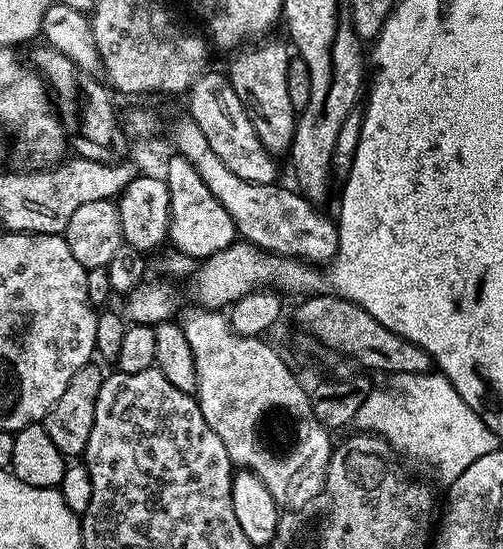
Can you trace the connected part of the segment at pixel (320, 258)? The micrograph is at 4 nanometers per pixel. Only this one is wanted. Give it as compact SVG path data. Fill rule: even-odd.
M183 116L172 124L171 142L175 145L174 153L197 168L197 176L205 180L205 188L209 188L209 192L217 196L221 208L229 212L235 233L242 241L250 242L260 250L268 250L271 254L297 258L304 264L327 264L335 257L339 247L338 225L332 219L330 222L319 211L320 207L304 198L302 193L294 189L286 190L280 184L253 184L249 180L241 180L237 172L229 172L229 168L221 164L221 156L209 148L205 132L201 132L189 116Z

